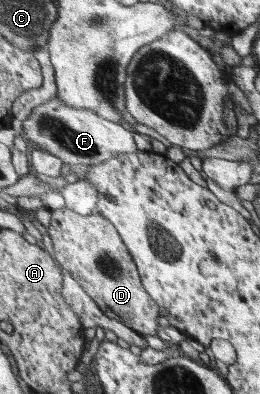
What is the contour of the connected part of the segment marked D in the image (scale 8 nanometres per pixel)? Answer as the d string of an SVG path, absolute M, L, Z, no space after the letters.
M68 207L52 211L49 236L53 243L53 252L56 261L62 267L68 277L78 281L82 288L94 301L96 305L108 316L118 322L124 323L126 327L134 329L142 336L156 336L156 332L161 329L158 325L160 317L160 306L148 294L144 288L143 280L139 275L137 264L132 258L123 237L117 227L102 213L84 215Z

